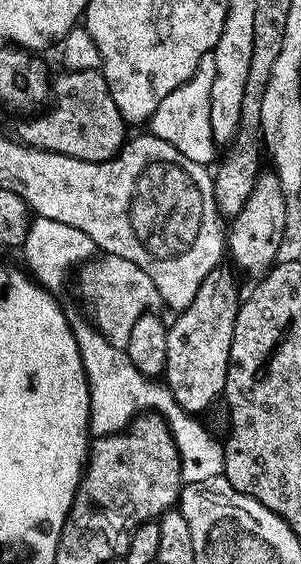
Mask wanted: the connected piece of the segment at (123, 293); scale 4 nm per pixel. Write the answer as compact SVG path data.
M105 254L90 261L80 267L79 278L80 274L81 294L85 297L88 317L97 330L103 332L111 344L115 344L115 348L124 350L131 340L131 328L135 328L135 320L162 305L155 284L151 284L151 276L147 276L139 264L131 264L131 260L123 260L114 254Z

